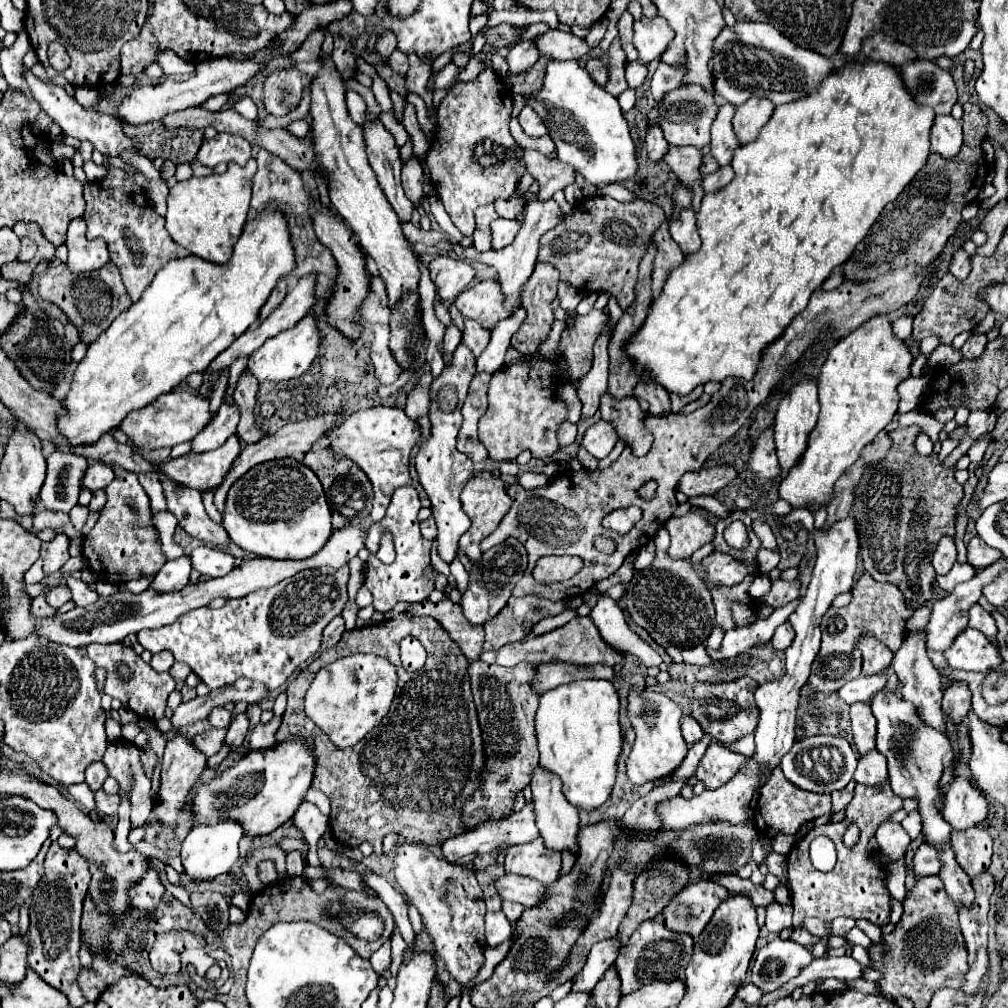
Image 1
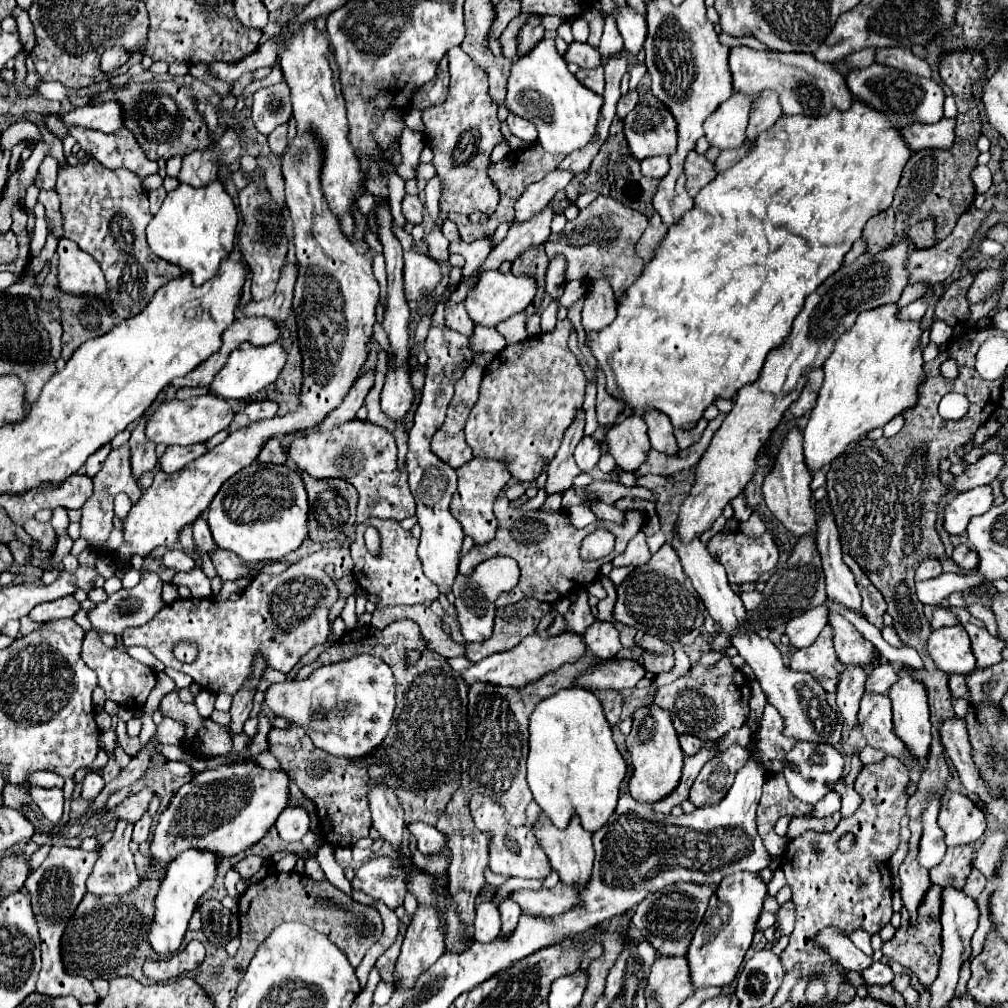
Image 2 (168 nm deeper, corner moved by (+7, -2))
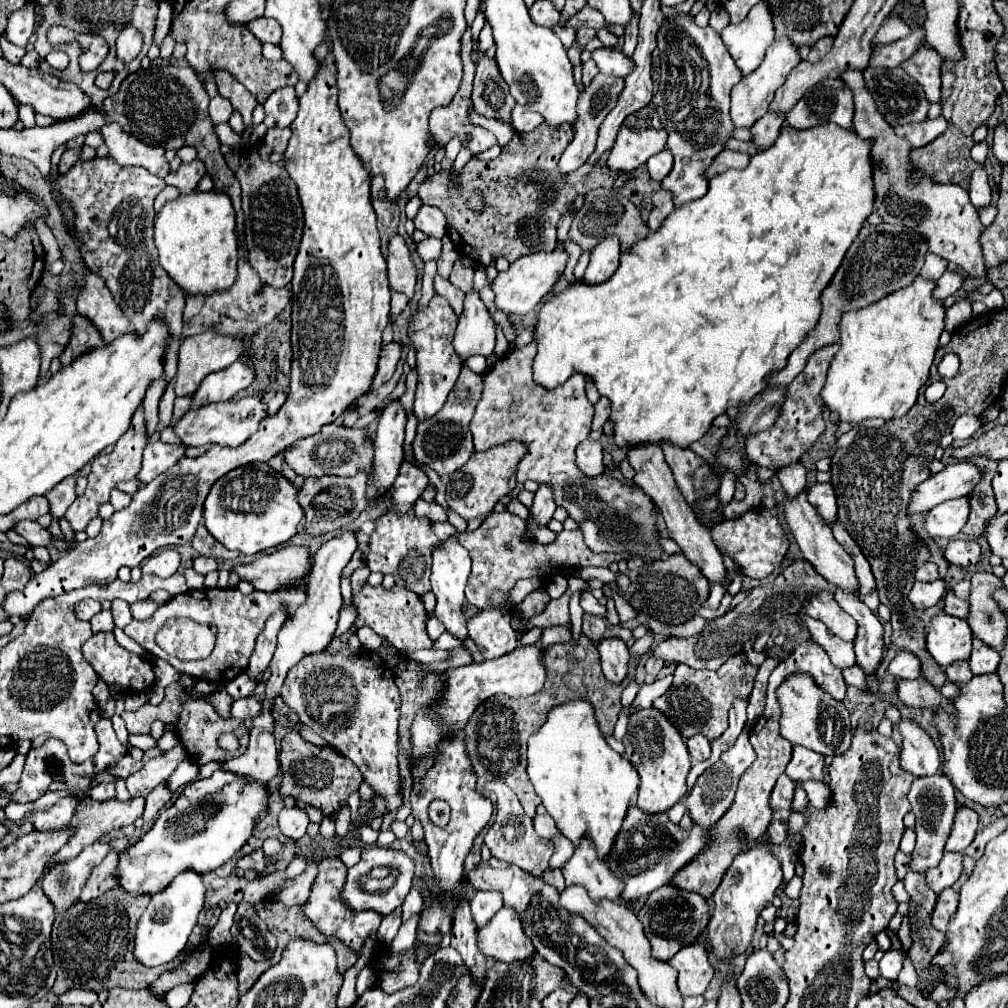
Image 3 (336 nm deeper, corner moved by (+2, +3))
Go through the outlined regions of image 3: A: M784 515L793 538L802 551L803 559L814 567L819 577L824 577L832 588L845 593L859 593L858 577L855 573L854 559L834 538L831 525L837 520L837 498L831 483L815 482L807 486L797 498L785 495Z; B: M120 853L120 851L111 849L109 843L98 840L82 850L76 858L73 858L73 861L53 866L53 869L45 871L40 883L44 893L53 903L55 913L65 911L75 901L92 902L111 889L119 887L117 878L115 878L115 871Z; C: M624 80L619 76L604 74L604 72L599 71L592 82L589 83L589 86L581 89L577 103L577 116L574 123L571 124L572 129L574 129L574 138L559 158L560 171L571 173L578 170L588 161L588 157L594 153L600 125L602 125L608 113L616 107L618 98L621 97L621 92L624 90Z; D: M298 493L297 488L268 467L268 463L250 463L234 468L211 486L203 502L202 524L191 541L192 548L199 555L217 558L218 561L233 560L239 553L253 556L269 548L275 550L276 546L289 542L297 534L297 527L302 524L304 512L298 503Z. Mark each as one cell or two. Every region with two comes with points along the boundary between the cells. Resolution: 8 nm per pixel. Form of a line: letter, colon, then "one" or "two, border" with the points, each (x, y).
A: two, border (805, 491), (807, 500), (822, 519), (830, 525)
B: two, border (111, 849), (91, 870), (76, 900)
C: one
D: two, border (201, 524), (220, 544), (238, 553)

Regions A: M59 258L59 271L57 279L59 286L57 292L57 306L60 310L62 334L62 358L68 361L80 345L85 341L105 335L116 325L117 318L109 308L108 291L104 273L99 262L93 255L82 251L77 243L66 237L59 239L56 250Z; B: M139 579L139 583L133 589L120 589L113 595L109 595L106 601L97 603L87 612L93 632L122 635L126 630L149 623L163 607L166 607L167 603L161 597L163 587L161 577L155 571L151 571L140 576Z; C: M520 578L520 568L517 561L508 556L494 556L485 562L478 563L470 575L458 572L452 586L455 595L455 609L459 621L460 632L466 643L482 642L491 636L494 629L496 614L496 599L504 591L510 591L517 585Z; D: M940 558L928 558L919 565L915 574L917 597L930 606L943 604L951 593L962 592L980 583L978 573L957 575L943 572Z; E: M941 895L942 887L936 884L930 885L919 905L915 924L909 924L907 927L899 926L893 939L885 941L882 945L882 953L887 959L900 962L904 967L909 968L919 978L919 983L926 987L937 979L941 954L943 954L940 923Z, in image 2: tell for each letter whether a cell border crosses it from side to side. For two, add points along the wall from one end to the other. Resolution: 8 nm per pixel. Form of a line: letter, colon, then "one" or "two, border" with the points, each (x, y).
A: two, border (58, 287), (72, 294), (95, 294), (106, 301)
B: one
C: one
D: two, border (943, 573), (929, 578), (916, 582)
E: one

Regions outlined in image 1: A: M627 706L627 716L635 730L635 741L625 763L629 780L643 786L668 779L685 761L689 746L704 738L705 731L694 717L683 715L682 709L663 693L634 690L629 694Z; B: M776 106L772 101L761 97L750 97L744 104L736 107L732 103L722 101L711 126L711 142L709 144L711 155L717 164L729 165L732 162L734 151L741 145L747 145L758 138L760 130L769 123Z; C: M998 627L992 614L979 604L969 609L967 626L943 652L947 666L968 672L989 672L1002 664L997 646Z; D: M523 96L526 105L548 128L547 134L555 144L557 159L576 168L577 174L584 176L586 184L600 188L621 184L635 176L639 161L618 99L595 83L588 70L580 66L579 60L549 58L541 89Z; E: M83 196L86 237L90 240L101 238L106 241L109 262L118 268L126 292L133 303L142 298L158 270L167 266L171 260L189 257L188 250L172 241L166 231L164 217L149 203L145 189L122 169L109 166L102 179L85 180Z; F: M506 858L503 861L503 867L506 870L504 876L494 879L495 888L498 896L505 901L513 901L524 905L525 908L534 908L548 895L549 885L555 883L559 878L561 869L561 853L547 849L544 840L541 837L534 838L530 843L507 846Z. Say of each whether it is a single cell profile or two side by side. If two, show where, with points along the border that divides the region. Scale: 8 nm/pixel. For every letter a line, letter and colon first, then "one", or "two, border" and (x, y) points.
A: two, border (683, 715), (680, 719), (680, 730), (688, 746)
B: two, border (737, 107), (732, 117), (732, 128), (735, 137), (741, 144)
C: two, border (968, 626), (979, 630), (996, 645)
D: one
E: one
F: two, border (506, 874), (514, 873), (530, 876), (548, 886)

